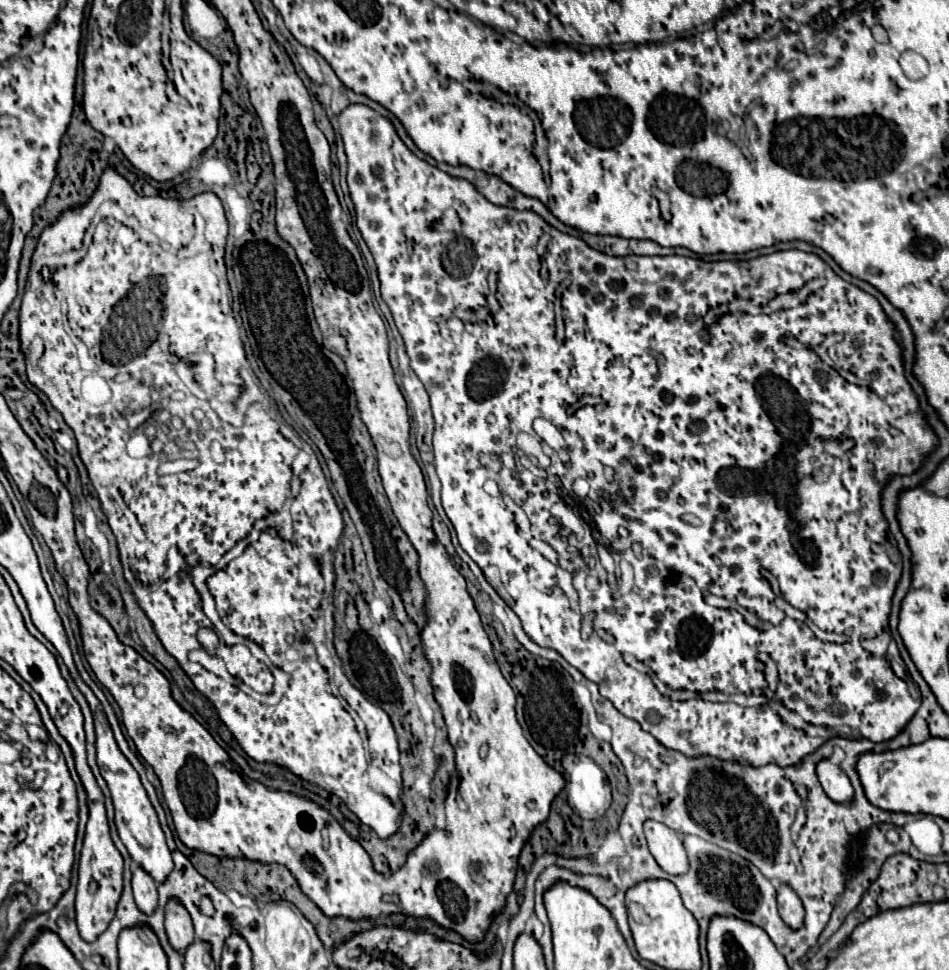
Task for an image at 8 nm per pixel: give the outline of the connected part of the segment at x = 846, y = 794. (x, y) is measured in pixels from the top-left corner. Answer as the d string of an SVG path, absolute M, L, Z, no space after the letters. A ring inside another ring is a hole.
M822 759L818 765L816 765L816 775L826 791L826 795L832 799L832 801L852 801L854 797L854 789L846 777L846 773L834 765L830 759Z

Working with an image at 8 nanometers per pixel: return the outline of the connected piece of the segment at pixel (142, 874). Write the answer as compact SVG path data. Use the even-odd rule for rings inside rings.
M136 865L132 871L132 889L134 889L134 899L136 899L138 909L150 915L152 909L156 909L158 905L156 881L140 865Z

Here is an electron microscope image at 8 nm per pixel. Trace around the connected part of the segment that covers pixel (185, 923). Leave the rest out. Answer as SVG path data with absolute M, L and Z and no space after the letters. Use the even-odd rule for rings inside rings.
M168 899L164 907L164 915L166 915L166 933L172 947L184 953L184 945L188 945L188 941L192 941L194 937L190 913L178 899Z

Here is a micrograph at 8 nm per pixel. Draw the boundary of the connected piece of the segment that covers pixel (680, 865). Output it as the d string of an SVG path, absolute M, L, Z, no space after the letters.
M644 821L644 835L648 839L648 849L654 855L656 863L670 875L680 875L688 871L688 859L686 849L682 845L682 839L658 821Z

